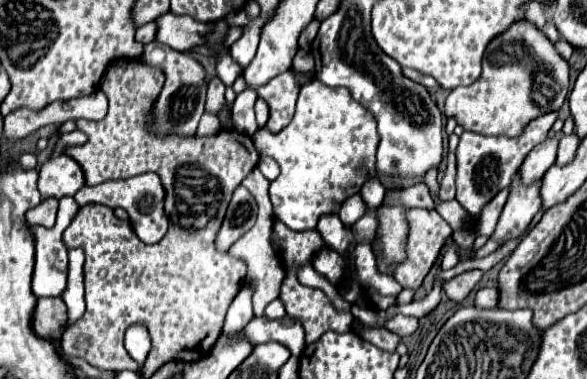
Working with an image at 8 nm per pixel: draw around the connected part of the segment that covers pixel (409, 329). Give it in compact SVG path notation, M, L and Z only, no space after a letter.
M395 314L385 322L385 328L389 332L395 332L399 338L405 338L417 330L417 318L409 318L403 314Z

